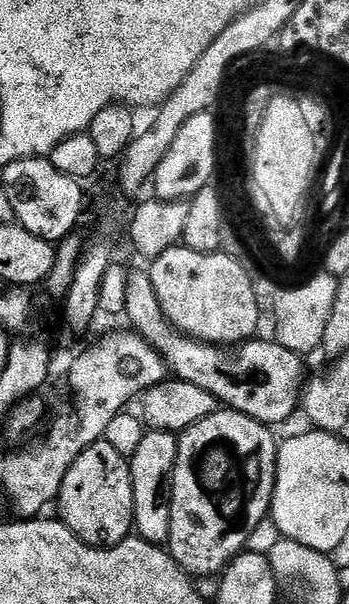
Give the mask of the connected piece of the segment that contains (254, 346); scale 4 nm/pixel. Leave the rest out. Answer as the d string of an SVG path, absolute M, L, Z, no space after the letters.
M135 269L129 273L125 315L132 325L129 327L160 353L165 367L171 373L173 370L176 373L173 375L179 381L206 388L206 392L213 394L227 409L237 410L239 414L245 414L274 428L301 405L302 383L306 378L304 366L300 363L303 362L301 355L275 340L249 340L227 348L217 348L180 333L162 312L160 301L152 287L151 273L144 271L143 274Z

